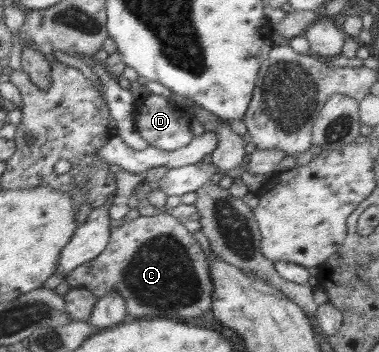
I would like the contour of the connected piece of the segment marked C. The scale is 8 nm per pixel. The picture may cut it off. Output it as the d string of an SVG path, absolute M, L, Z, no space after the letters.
M163 211L151 217L140 216L122 226L110 228L110 242L106 244L106 248L91 262L66 274L64 281L71 288L91 289L92 294L98 298L107 292L120 293L126 301L126 315L130 314L134 319L194 318L211 309L214 292L209 262L200 247L193 233L172 214Z

